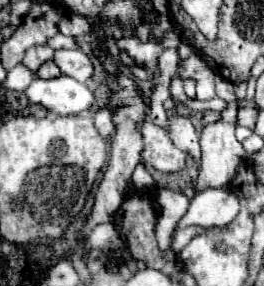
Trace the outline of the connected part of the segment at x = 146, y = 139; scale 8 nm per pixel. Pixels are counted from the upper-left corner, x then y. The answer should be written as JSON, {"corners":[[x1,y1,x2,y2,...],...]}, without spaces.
{"corners":[[145,119,143,123,139,123,139,131,143,137,141,161,145,167,153,167,161,173,175,173,185,167,185,159,189,157,189,153,173,145,167,129,149,125,149,121]]}

